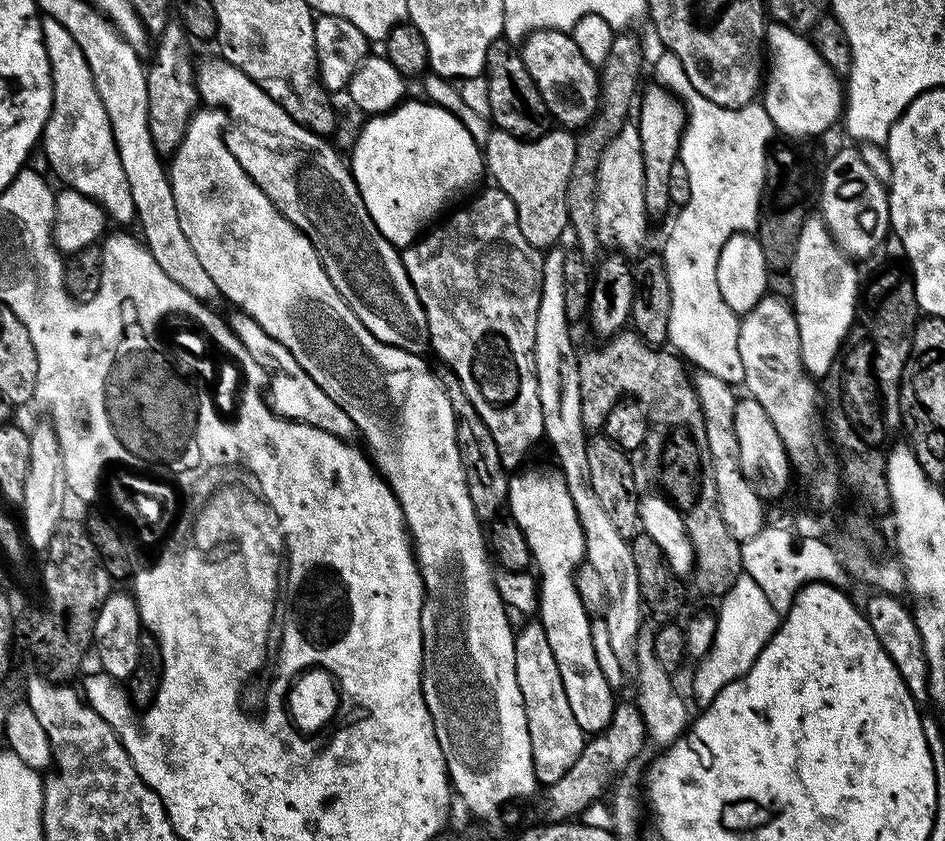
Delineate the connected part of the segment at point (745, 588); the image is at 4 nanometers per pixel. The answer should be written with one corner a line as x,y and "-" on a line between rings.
741,574
738,582
722,597
724,604
716,616
716,633
714,642
705,656
699,657
696,673
692,676
692,696
700,706
707,706
714,702
714,698
730,682
746,675
750,666
758,658
758,654
766,646
768,639
780,627
781,617
770,606
766,594
754,582
754,578

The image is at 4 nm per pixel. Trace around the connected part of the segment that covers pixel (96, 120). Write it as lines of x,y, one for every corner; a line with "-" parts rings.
41,15
40,25
44,31
48,60
52,64
52,112
48,116
48,123
44,125
42,148
44,144
44,152
48,155
49,162
69,180
67,183
83,197
95,200
111,219
112,216
116,220
133,219
136,216
136,207
130,194
130,182
126,182
126,170
122,170
122,158
116,145
112,123
106,114
86,58
78,42
74,42
70,30
66,30
66,26
58,22
58,18

